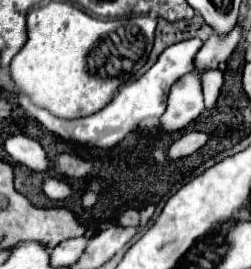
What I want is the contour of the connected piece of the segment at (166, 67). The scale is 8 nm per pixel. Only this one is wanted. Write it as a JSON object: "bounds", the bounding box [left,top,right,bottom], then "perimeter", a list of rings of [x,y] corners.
{"bounds":[37,39,203,149],"perimeter":[[[189,39],[189,41],[181,41],[181,43],[167,47],[159,55],[157,63],[141,79],[121,87],[119,93],[113,97],[113,101],[105,109],[101,109],[101,111],[97,111],[89,117],[67,121],[67,119],[59,119],[59,117],[51,115],[47,109],[39,109],[37,121],[41,125],[45,125],[49,131],[53,131],[55,135],[63,137],[65,141],[77,141],[77,143],[83,143],[83,145],[109,149],[109,147],[117,145],[127,133],[137,130],[139,126],[154,126],[154,117],[161,117],[165,113],[167,95],[169,95],[171,85],[175,81],[179,81],[183,75],[194,71],[195,55],[201,49],[201,45],[203,45],[201,39]]]}

